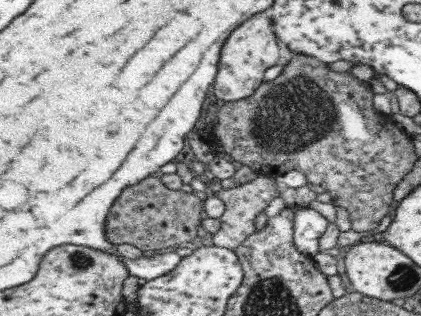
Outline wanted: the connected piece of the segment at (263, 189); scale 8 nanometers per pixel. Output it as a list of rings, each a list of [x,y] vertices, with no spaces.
[[[258,175],[255,179],[232,188],[220,189],[215,196],[224,204],[224,212],[219,218],[219,228],[211,234],[212,245],[226,249],[236,249],[254,229],[254,218],[275,199],[281,190],[275,178]]]

